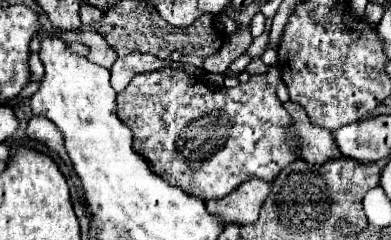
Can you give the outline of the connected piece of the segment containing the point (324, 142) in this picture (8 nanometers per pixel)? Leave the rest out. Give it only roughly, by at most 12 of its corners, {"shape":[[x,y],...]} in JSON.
{"shape":[[300,104],[284,108],[294,122],[302,160],[324,164],[342,156],[324,128],[312,126]]}

